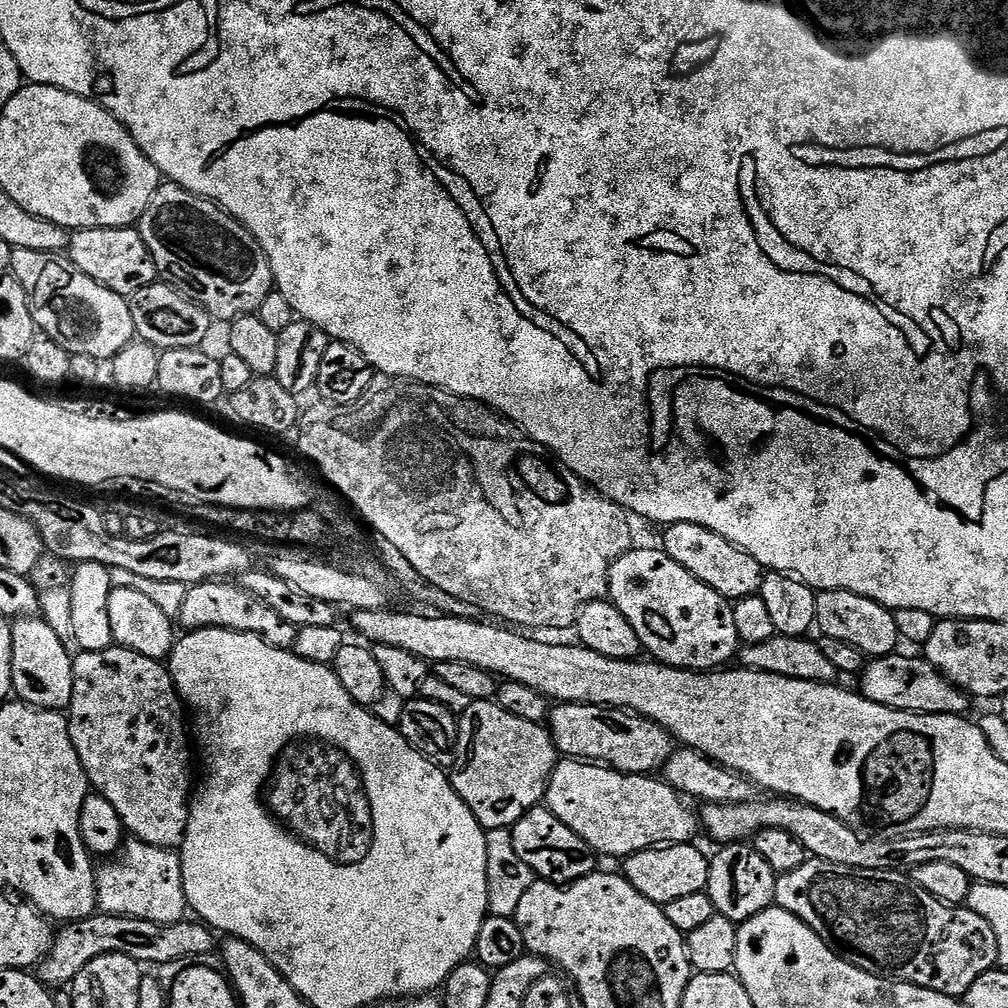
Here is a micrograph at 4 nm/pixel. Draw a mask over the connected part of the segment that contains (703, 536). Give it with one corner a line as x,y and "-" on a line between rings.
690,522
669,524
663,532
662,550
664,553
674,558
674,562
678,562
682,570
690,570
690,574
694,574
698,582
706,582
710,590
722,594
730,602
759,593
766,569
749,552
726,542
722,534
714,534
714,530
706,530
706,526
698,526

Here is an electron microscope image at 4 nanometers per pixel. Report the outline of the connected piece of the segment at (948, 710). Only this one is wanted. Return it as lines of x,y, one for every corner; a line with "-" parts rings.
900,655
877,656
865,663
863,672
858,676
861,696
870,702
878,702
878,706
903,712
921,712
927,716
958,716
967,713
970,703
968,693
953,686
928,660
911,660
908,656

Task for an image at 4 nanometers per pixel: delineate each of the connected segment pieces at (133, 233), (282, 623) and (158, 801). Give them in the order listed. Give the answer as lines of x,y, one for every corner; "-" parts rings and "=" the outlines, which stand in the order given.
139,227
130,228
82,228
71,233
66,253
69,260
86,278
94,278
102,286
114,290
114,294
130,298
138,290
157,283
154,258
142,242
=
205,580
202,584
194,584
189,587
186,598
182,601
178,624
184,630
221,628
231,632
254,634
265,640
270,646
289,650
295,649
298,631
293,624
286,622
286,618
282,618
274,610
270,610
270,606
266,606
258,597
251,596
242,586
220,580
=
113,646
97,652
80,652
72,662
72,677
74,678
74,694
70,706
66,709
68,733
74,742
74,750
78,750
78,758
86,770
89,785
94,789
95,795
106,798
106,802
110,802
110,806
114,806
114,810
118,810
118,818
122,818
124,831
129,837
146,842
150,846
171,848
173,850
179,849
183,845
184,835
188,829
190,793
193,791
192,752
188,749
189,729
188,732
184,729
184,712
186,713
186,708
176,692
172,675
159,660
142,658
142,654
134,654
134,650

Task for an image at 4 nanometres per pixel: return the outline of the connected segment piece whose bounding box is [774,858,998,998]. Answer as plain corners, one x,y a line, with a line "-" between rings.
808,858
796,870
777,875
774,904
775,907
797,916
806,926
810,926
810,930
814,930
814,934
818,934
818,938
822,938
822,942
826,942
826,946
830,946
830,950
837,952
846,962
850,962
875,976
882,976
885,980
899,980
901,984
922,986
926,990
934,990
938,994
963,998
966,990
970,990
970,986
974,986
976,979
982,978
982,974
986,974
990,969
997,967
998,964
998,938
994,938
994,930
990,930
990,922
986,922
986,918
974,914
967,906
943,904
941,900
934,898
934,894
926,894
926,890
922,890
922,886
918,886
912,881
911,875
900,870
891,872
862,870
850,866
838,866
834,862
826,862
825,860

